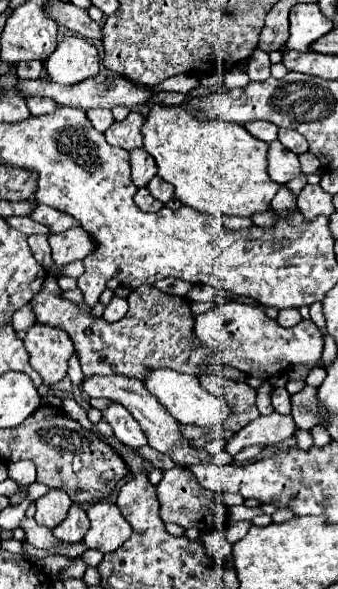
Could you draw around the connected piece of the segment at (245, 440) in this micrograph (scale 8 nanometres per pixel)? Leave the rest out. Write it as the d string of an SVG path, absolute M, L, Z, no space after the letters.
M276 411L272 415L260 415L228 441L226 451L230 455L236 455L240 449L248 445L276 445L284 439L290 439L294 431L296 423L292 415L282 415Z

